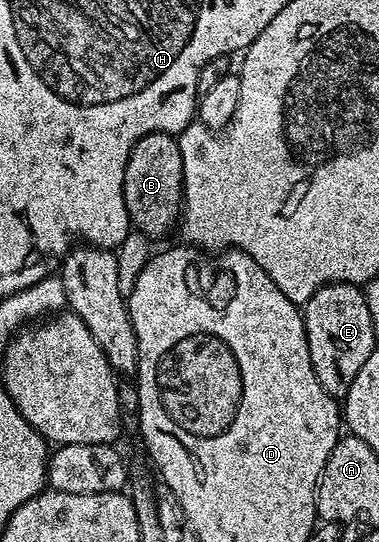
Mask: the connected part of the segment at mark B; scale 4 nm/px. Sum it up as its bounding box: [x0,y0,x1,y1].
[123,131,183,237]

